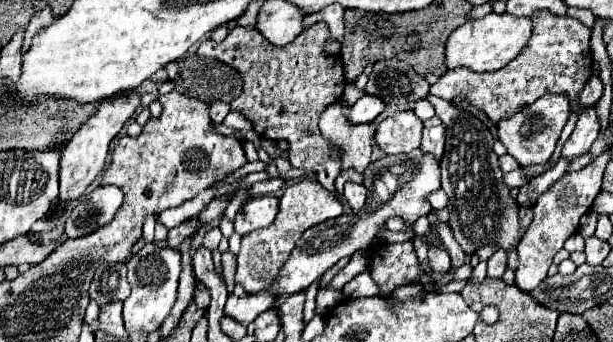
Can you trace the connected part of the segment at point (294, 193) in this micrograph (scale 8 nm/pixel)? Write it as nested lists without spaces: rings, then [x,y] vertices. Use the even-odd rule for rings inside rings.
[[[297,181],[293,185],[289,185],[281,197],[281,205],[279,205],[279,213],[277,219],[259,231],[247,233],[241,239],[241,249],[237,253],[237,273],[235,273],[235,283],[243,285],[247,295],[255,295],[255,293],[263,293],[269,291],[273,287],[273,283],[277,281],[279,271],[283,269],[285,261],[289,259],[297,239],[303,235],[305,229],[323,223],[327,219],[339,217],[345,213],[345,207],[341,201],[337,201],[335,197],[331,197],[331,193],[327,189],[323,189],[317,181]]]

